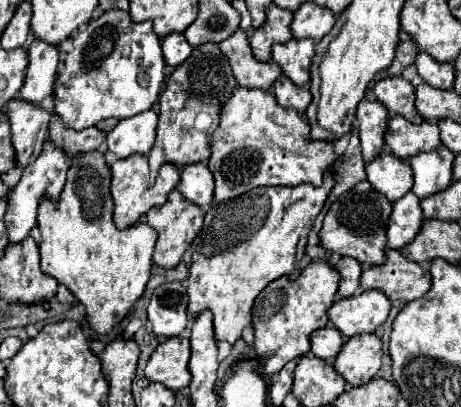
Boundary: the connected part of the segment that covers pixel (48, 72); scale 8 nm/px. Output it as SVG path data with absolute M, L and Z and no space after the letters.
M35 39L29 49L29 67L25 75L25 85L19 91L17 99L39 105L47 95L51 95L57 65L59 65L57 47Z

